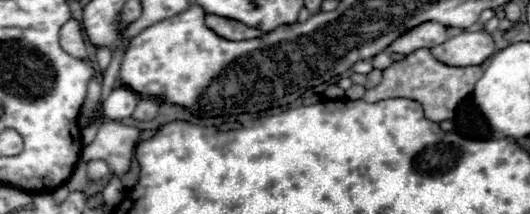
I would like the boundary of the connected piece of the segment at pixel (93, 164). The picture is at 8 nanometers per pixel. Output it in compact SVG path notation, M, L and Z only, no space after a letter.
M88 161L90 181L100 181L108 173L108 165L104 161Z

